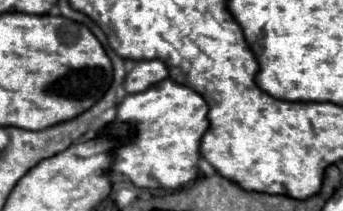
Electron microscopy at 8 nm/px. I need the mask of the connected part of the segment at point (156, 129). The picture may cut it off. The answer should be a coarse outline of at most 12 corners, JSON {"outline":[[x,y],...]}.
{"outline":[[171,78],[129,94],[113,172],[139,188],[199,178],[209,106]]}

